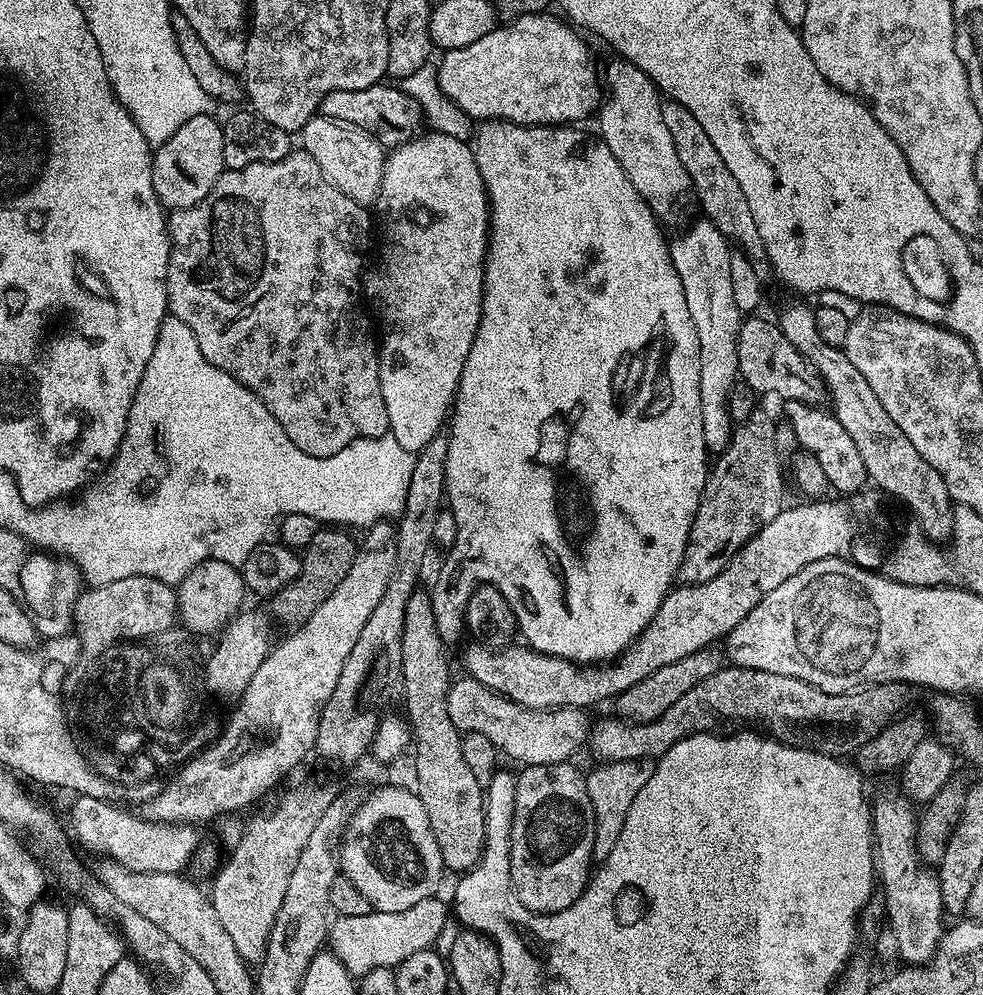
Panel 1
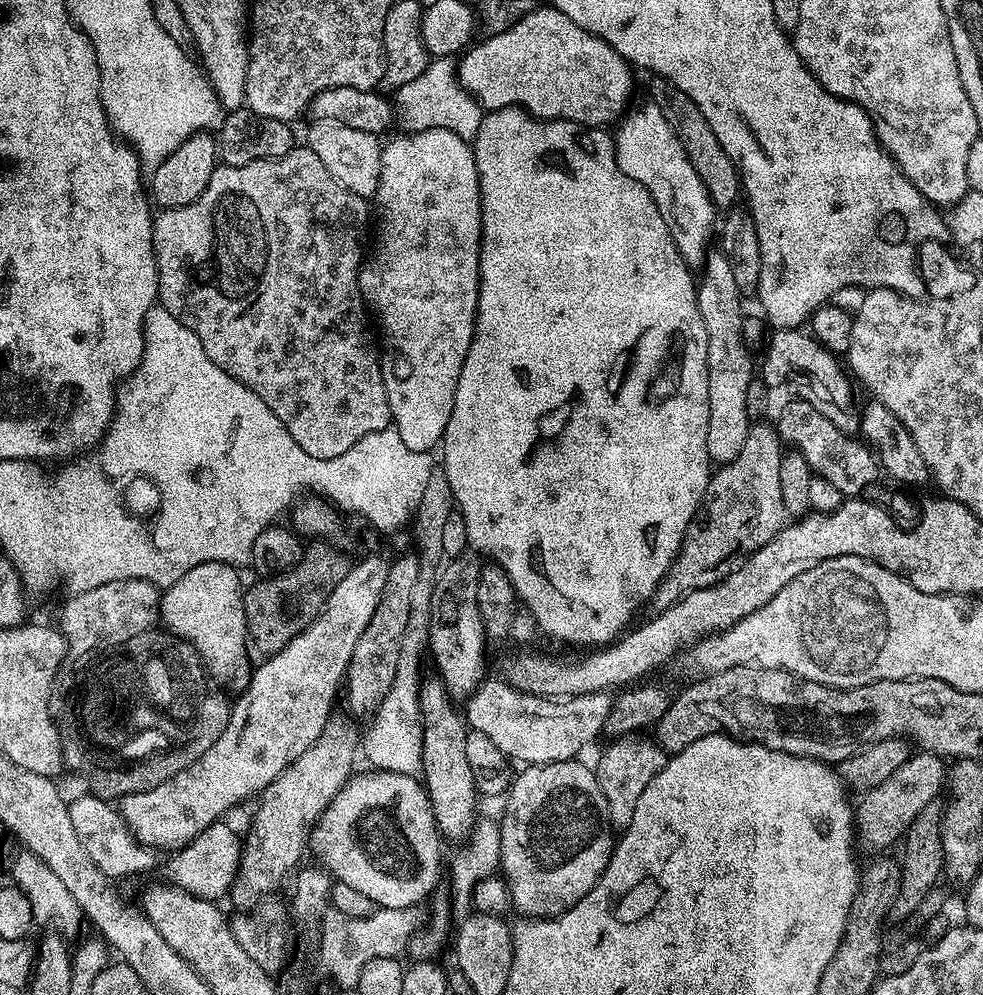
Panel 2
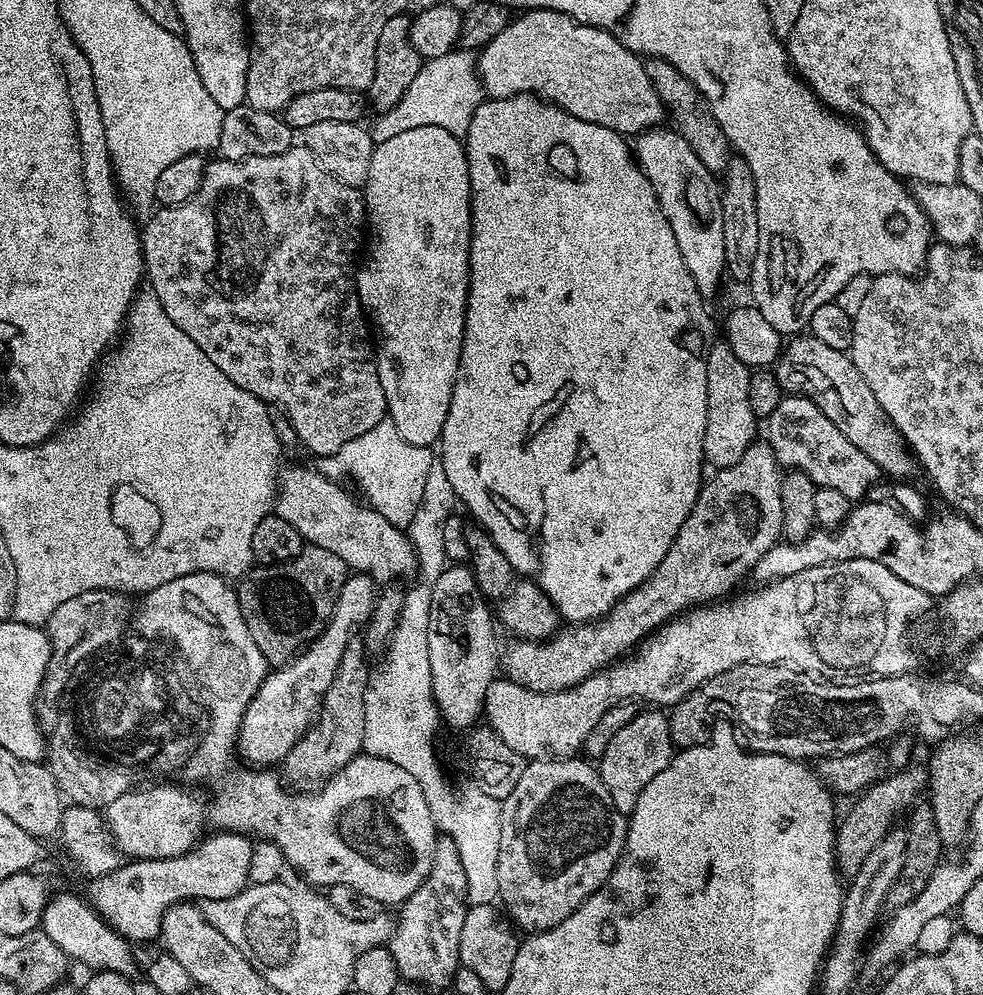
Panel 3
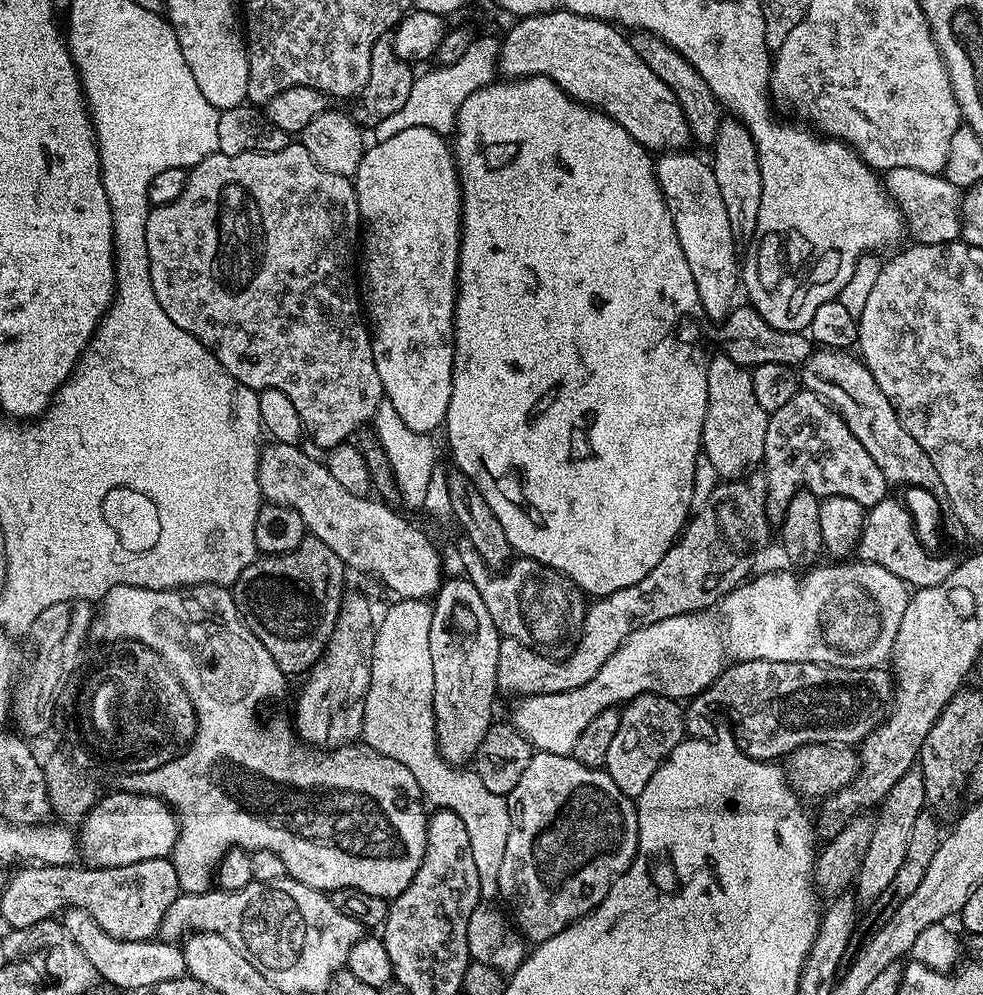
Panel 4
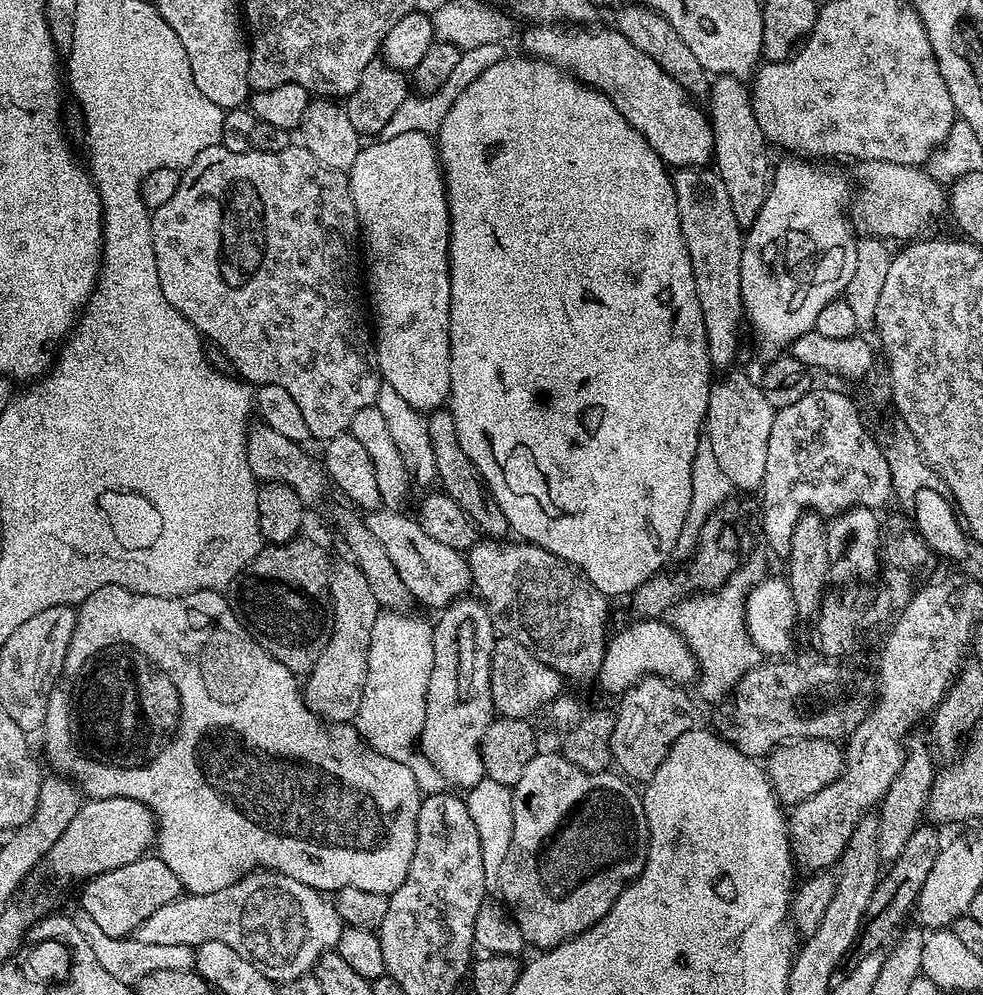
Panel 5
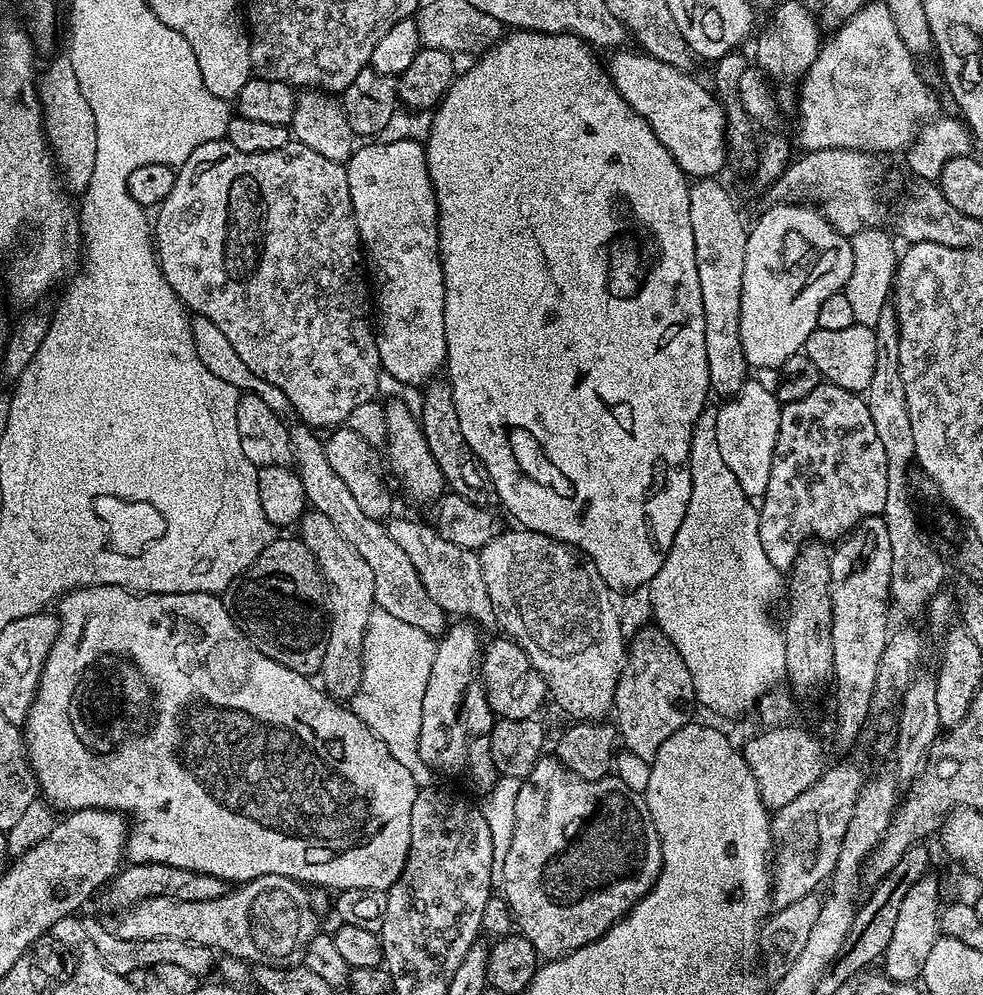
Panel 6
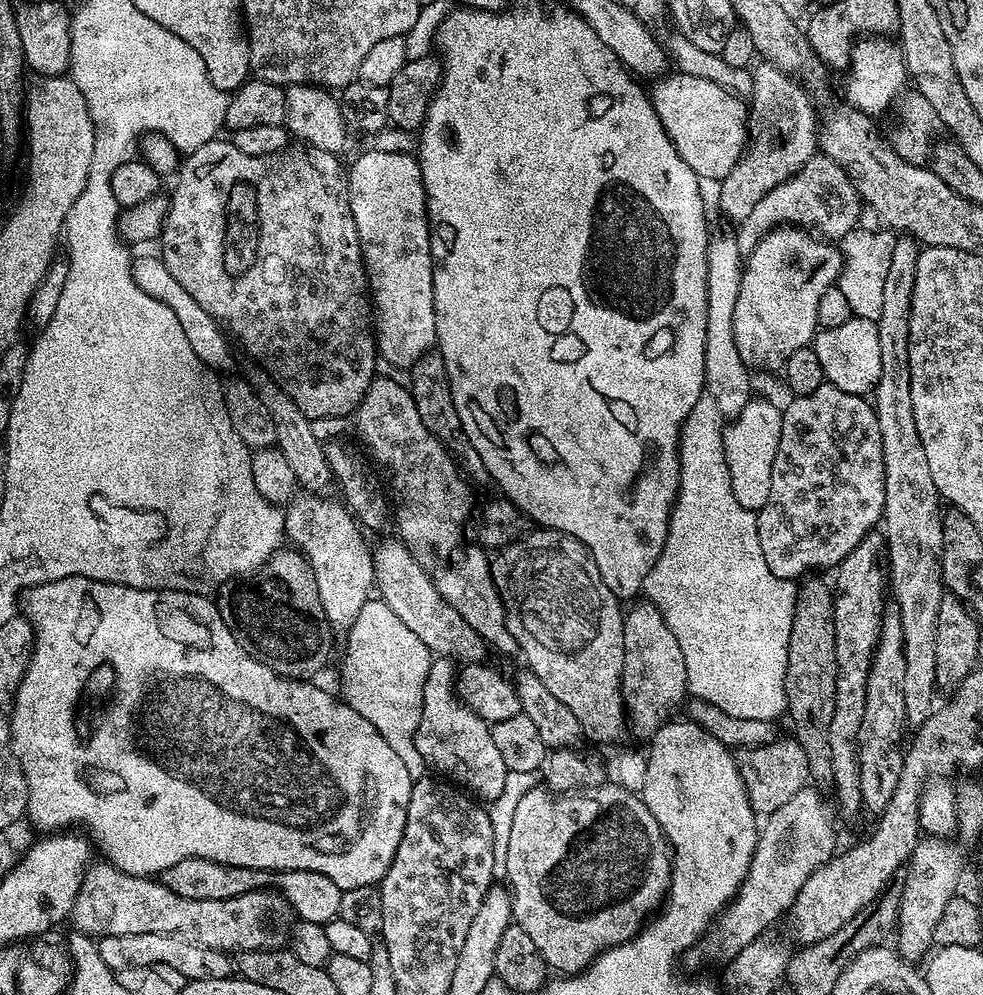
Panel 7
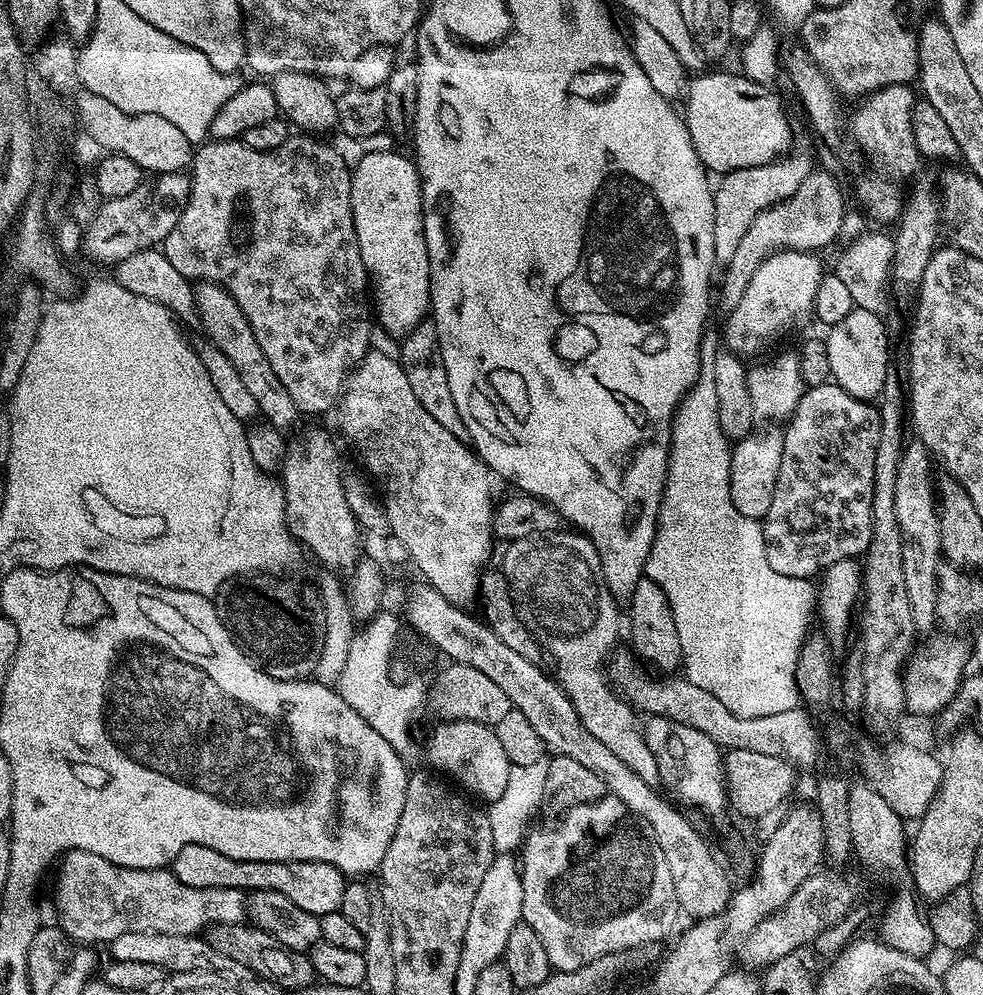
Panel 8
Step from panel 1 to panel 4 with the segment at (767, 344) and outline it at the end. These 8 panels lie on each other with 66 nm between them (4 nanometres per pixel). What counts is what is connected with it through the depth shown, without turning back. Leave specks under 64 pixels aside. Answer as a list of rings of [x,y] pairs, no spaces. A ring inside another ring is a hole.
[[[830,348],[813,351],[798,372],[803,387],[820,397],[844,419],[846,426],[850,426],[850,434],[854,434],[854,438],[866,446],[866,454],[878,462],[878,470],[882,470],[889,485],[925,488],[934,494],[934,498],[947,501],[946,486],[942,486],[942,478],[938,478],[934,462],[930,462],[926,450],[910,438],[906,426],[902,426],[894,406],[886,394],[882,394],[878,382],[874,382],[874,376],[864,365],[863,359],[852,355],[848,350]]]

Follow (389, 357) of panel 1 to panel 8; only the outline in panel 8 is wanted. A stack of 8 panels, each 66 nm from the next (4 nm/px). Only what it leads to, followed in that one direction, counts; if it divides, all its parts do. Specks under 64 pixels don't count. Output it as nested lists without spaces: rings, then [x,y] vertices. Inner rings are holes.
[[[399,151],[374,153],[366,155],[362,162],[358,162],[351,169],[352,185],[350,186],[350,202],[352,203],[352,217],[354,218],[354,230],[358,238],[358,250],[362,254],[364,269],[368,272],[368,283],[370,285],[370,300],[374,305],[374,316],[380,324],[392,336],[403,338],[409,332],[413,332],[421,320],[429,315],[432,295],[430,294],[430,258],[426,250],[426,238],[424,237],[424,211],[422,210],[422,190],[420,189],[420,175],[416,169],[415,163],[404,156],[399,156]]]

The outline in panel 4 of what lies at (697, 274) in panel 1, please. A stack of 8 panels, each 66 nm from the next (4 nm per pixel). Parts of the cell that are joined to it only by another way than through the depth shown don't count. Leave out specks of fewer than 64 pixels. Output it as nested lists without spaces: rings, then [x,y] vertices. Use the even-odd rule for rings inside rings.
[[[723,354],[713,355],[708,361],[706,394],[708,395],[706,418],[700,439],[702,455],[712,463],[717,477],[723,478],[725,481],[737,479],[749,470],[755,469],[763,461],[769,413],[764,412],[762,406],[758,406],[758,398],[754,398],[754,382],[751,371],[732,362]]]

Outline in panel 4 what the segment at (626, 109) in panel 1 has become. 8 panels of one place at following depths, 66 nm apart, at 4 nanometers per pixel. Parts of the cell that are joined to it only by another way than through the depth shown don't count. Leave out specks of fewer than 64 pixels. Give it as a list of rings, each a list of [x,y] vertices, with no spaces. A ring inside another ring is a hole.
[[[668,150],[661,156],[664,157],[655,161],[658,186],[662,190],[666,206],[672,215],[678,242],[682,242],[682,254],[686,254],[690,274],[694,274],[694,286],[698,286],[698,298],[702,298],[702,310],[709,321],[712,319],[723,322],[734,307],[732,299],[736,296],[736,288],[738,292],[742,268],[738,263],[738,252],[736,256],[738,241],[731,233],[729,215],[726,214],[725,203],[722,202],[714,170],[707,159],[699,160],[692,150]]]

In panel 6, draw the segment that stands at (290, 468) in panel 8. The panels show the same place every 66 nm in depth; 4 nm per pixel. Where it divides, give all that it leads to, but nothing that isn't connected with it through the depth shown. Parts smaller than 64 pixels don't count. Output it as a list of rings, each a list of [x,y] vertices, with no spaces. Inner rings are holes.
[[[315,510],[305,511],[298,521],[299,528],[299,539],[304,541],[310,554],[314,554],[320,567],[320,577],[324,580],[326,607],[330,617],[326,658],[322,658],[318,676],[319,679],[324,679],[322,687],[332,699],[348,702],[356,695],[362,682],[364,639],[370,622],[370,614],[376,607],[374,574],[370,566],[366,566],[366,558],[362,558],[362,554],[358,554],[348,545],[346,538],[338,534],[334,522],[330,522],[326,514]]]

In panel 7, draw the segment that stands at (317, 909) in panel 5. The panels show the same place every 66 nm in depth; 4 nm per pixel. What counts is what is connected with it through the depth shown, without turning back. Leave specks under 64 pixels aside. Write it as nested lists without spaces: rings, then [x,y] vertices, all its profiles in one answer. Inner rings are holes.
[[[100,862],[100,876],[92,876],[92,880],[85,876],[84,881],[80,883],[80,892],[76,895],[76,901],[72,907],[70,917],[71,923],[74,925],[75,931],[84,932],[90,937],[99,938],[102,936],[117,936],[118,934],[170,934],[177,936],[183,940],[189,940],[195,944],[201,944],[207,948],[217,948],[220,952],[229,954],[239,954],[242,952],[263,952],[265,950],[280,950],[285,947],[284,943],[290,940],[290,923],[288,924],[288,916],[290,917],[290,907],[287,901],[276,890],[254,891],[252,893],[242,894],[238,897],[226,898],[222,901],[194,901],[190,898],[180,897],[171,889],[168,889],[159,879],[149,878],[146,876],[131,876],[122,870],[118,870],[114,865],[107,862]]]

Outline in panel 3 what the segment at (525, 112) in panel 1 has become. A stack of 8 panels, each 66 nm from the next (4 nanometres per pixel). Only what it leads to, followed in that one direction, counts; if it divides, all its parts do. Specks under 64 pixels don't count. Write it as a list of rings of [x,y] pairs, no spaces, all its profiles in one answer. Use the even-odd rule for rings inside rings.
[[[533,8],[509,19],[508,25],[478,52],[478,71],[483,91],[489,97],[505,100],[507,96],[517,96],[520,92],[531,92],[532,95],[556,104],[566,114],[574,114],[574,118],[582,118],[582,122],[594,122],[598,126],[606,126],[621,134],[639,134],[665,123],[664,104],[658,98],[658,90],[654,90],[654,82],[650,82],[650,74],[646,74],[644,60],[635,52],[626,50],[618,38],[614,38],[606,30],[579,24],[566,14]]]

